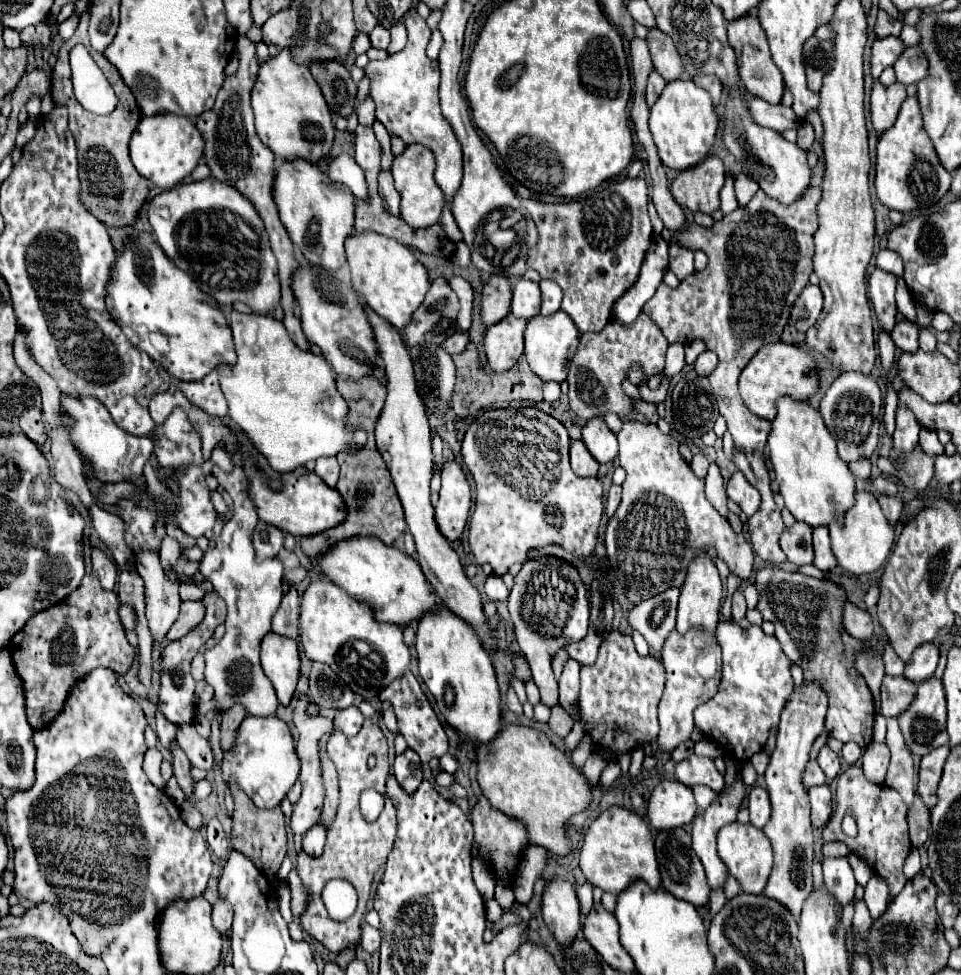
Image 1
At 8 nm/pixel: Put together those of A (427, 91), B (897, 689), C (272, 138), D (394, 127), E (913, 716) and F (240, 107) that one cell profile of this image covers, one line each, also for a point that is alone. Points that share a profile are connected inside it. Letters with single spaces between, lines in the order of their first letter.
A D
B
C
E
F

